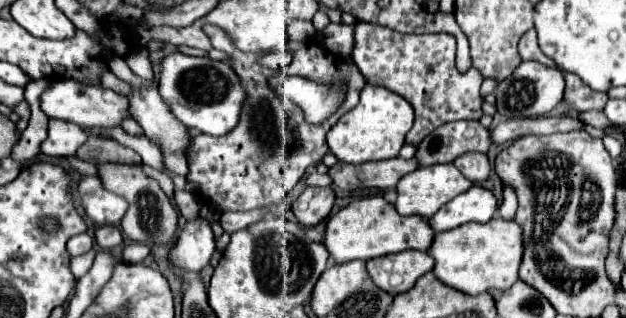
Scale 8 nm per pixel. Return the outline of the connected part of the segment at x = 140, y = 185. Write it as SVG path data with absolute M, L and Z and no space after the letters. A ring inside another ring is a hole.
M104 162L98 164L98 176L106 190L122 196L128 200L126 216L122 218L122 232L132 242L142 244L160 244L166 246L172 242L176 228L178 228L178 214L170 202L170 198L162 192L154 178L148 178L140 166L120 164L120 162Z

